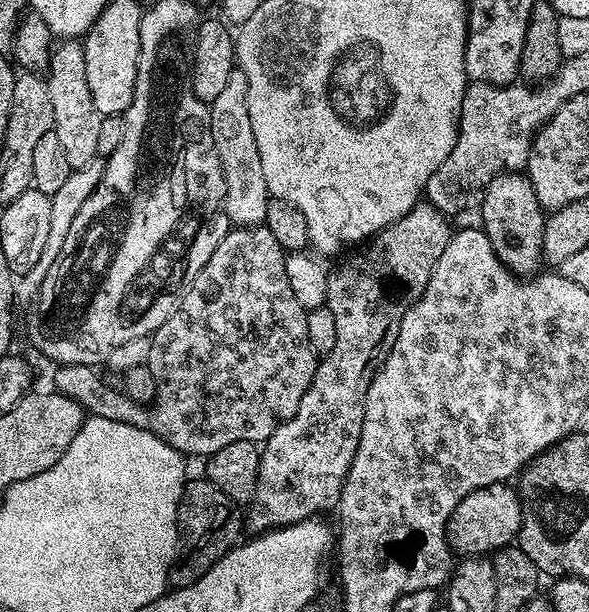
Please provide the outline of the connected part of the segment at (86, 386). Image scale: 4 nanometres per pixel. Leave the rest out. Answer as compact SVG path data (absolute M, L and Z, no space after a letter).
M265 224L230 228L223 240L218 242L215 251L211 251L211 259L207 259L203 271L199 271L199 275L193 280L191 287L181 296L181 302L177 310L170 315L167 323L163 323L157 329L155 334L157 396L148 407L138 405L118 386L116 389L115 386L108 385L97 374L98 370L92 365L60 366L56 370L58 372L57 385L55 385L56 392L75 399L75 403L79 403L84 407L86 414L102 417L103 419L115 419L115 423L127 423L140 429L146 429L147 432L154 433L159 439L163 439L172 449L177 449L182 455L188 455L190 458L193 456L207 459L215 451L219 451L219 447L227 447L227 443L239 443L240 441L265 442L284 421L291 419L291 415L295 415L295 411L299 407L299 399L303 399L303 395L307 391L307 387L311 383L319 364L318 354L313 352L307 335L307 311L303 307L303 303L299 303L299 299L295 299L295 294L291 292L291 283L287 283L286 256L286 249L279 243L279 239L275 239L275 235L271 235L271 231Z

